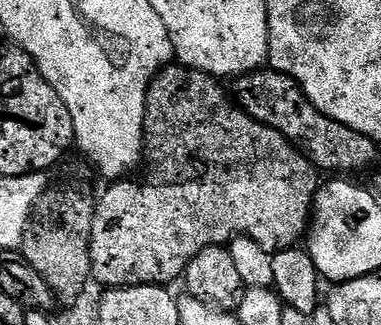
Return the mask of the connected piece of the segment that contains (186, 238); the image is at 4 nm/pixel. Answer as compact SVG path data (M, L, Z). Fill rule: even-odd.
M170 64L165 67L164 70L160 70L154 78L153 83L149 86L149 91L147 92L147 104L145 105L145 153L143 155L143 171L145 170L145 175L142 178L137 178L138 176L126 176L120 180L114 181L105 191L102 192L101 198L96 199L95 209L93 212L93 227L91 228L91 268L93 269L92 281L97 282L101 285L101 288L112 288L115 286L169 286L173 284L173 281L180 279L186 268L191 264L191 260L195 260L195 256L199 256L199 252L203 252L203 248L211 248L212 246L225 246L226 244L233 241L234 238L250 238L255 240L257 244L262 246L263 249L267 251L268 254L274 255L279 250L291 249L296 247L298 243L306 237L307 231L309 229L309 224L311 221L311 215L313 213L313 197L317 194L319 189L319 181L317 182L317 177L319 177L319 171L312 162L309 161L309 157L301 153L300 149L294 143L289 142L284 138L279 132L275 132L275 128L271 128L267 124L263 124L259 120L255 120L246 112L242 110L240 106L237 105L236 101L224 90L222 83L218 79L214 78L212 74L203 72L202 70L196 70L190 66L182 66L180 64Z

